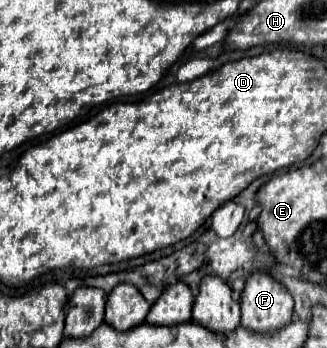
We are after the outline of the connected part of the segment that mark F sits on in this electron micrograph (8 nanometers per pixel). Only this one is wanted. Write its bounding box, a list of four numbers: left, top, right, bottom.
[240,270,292,332]

